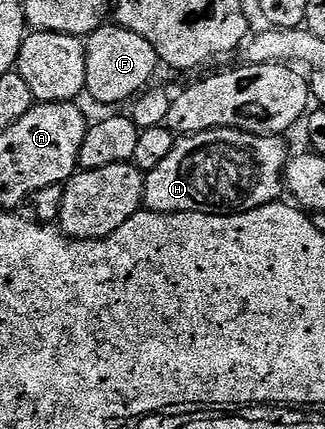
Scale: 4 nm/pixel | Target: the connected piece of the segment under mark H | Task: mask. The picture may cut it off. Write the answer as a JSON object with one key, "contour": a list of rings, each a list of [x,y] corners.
{"contour":[[[231,128],[178,137],[175,148],[171,148],[171,156],[167,156],[159,168],[145,174],[144,209],[153,210],[157,214],[245,214],[248,210],[278,201],[285,190],[285,168],[291,157],[285,141],[281,136],[252,134]]]}

